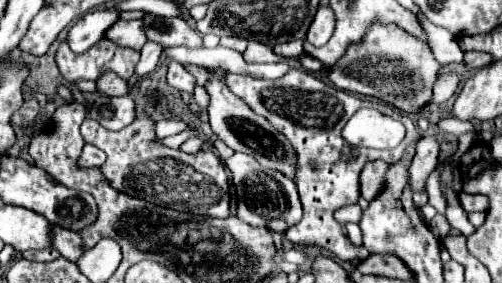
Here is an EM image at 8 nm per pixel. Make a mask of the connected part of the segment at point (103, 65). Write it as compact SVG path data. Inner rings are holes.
M101 39L89 51L73 55L69 45L63 41L57 51L57 65L61 75L73 83L75 79L95 81L103 69L115 71L119 77L129 79L139 61L139 51L119 47L109 39Z

